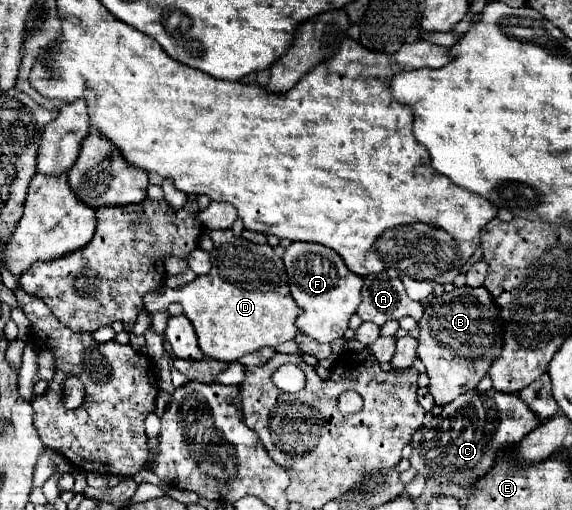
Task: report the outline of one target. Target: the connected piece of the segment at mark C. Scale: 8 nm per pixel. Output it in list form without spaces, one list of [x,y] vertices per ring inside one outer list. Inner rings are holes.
[[[493,388],[487,392],[469,390],[445,406],[441,416],[433,418],[413,434],[411,466],[425,478],[435,478],[437,482],[473,486],[473,482],[485,476],[491,468],[495,452],[515,446],[541,422],[543,418],[537,418],[517,394],[505,394]]]

